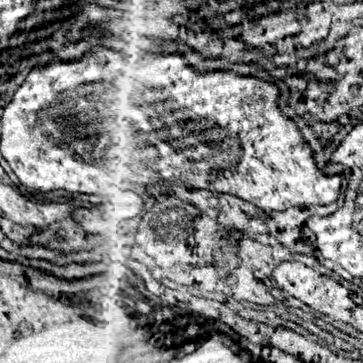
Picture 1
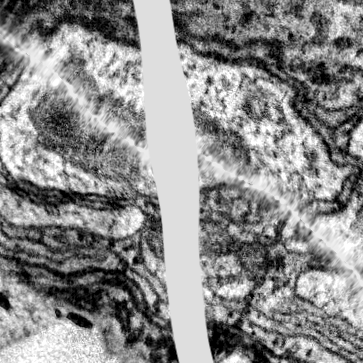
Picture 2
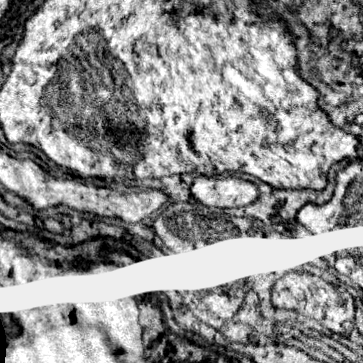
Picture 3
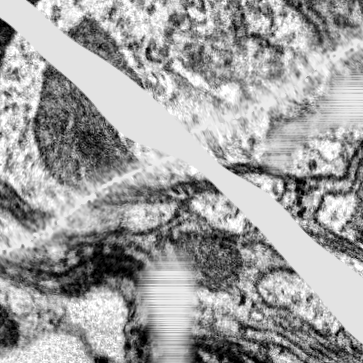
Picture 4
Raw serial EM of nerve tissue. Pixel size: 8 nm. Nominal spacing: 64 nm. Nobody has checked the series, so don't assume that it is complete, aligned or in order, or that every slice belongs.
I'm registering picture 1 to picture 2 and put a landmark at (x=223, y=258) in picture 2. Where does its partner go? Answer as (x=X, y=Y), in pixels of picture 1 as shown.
(x=195, y=249)

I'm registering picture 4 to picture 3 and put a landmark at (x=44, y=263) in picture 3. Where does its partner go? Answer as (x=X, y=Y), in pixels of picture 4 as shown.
(x=40, y=293)

